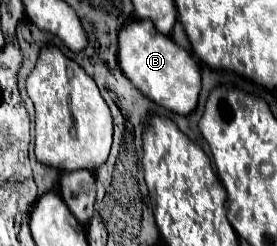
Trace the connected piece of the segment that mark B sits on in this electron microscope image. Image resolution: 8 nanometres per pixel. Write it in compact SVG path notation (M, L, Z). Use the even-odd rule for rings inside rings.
M150 19L130 21L118 35L118 63L124 75L138 87L150 101L156 105L178 113L188 115L196 109L200 95L200 65L180 45L176 45L168 35L162 35L154 29Z

